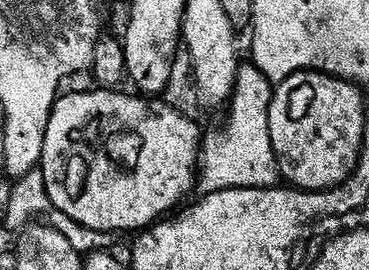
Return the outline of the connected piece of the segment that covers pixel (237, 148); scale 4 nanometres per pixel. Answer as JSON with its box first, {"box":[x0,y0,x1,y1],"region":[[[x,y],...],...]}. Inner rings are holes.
{"box":[193,64,278,196],"region":[[[240,64],[227,103],[229,113],[225,126],[215,136],[206,132],[200,142],[200,162],[193,184],[198,196],[227,188],[270,187],[278,182],[276,157],[268,137],[268,103],[272,90],[272,84],[254,64]]]}

